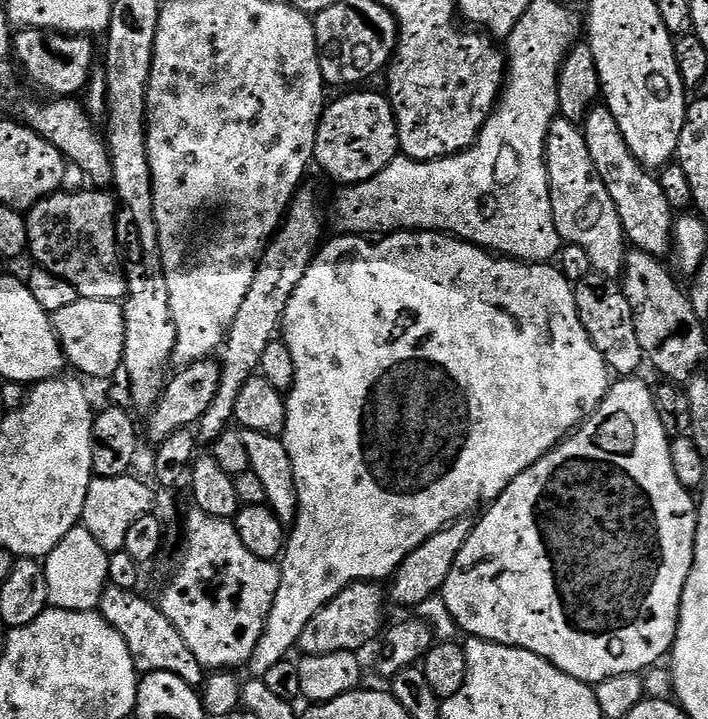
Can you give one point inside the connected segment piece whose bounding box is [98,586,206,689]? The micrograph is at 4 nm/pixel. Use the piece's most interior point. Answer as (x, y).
(154, 643)

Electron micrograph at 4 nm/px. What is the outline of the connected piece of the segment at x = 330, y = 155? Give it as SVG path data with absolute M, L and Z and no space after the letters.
M360 90L349 91L352 92L349 96L344 96L341 100L334 101L333 104L331 101L325 107L324 117L320 120L316 145L314 146L315 167L320 167L330 179L337 180L337 185L340 186L361 184L370 178L374 178L374 174L382 174L382 170L386 170L386 166L390 166L392 159L400 152L400 139L396 129L394 110L387 95L383 91L356 91Z

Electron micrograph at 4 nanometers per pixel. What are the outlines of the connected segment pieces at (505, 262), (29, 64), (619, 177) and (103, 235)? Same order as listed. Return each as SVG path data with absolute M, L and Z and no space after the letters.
M394 232L381 235L375 242L359 234L340 234L337 237L337 240L330 241L331 239L329 239L317 251L315 260L306 270L302 282L298 282L298 286L294 290L294 294L284 311L282 321L282 341L289 348L290 358L293 359L294 366L292 388L286 393L286 422L284 423L282 439L286 446L286 454L290 454L290 466L294 466L298 510L296 511L296 519L286 536L283 557L279 561L280 585L278 586L278 594L274 598L274 606L270 606L270 618L266 622L262 638L258 638L258 646L254 646L254 654L249 658L246 665L247 671L252 671L251 675L256 678L262 678L266 674L266 670L270 670L270 666L278 666L278 662L289 659L290 653L288 651L299 645L302 630L306 630L306 622L310 622L310 618L314 618L314 614L318 614L318 610L322 610L322 606L329 604L342 590L346 590L351 584L384 582L384 579L387 581L408 554L418 546L422 546L431 536L438 534L449 524L455 524L456 521L465 519L469 514L472 514L468 512L474 511L480 503L483 505L485 502L491 502L497 496L501 496L506 490L506 486L510 486L510 482L514 482L514 478L518 478L518 474L522 474L527 468L534 466L534 462L541 460L561 440L572 435L592 415L592 411L599 406L610 387L608 364L603 355L595 348L590 334L583 328L582 320L579 317L573 281L567 280L559 267L548 262L525 264L522 260L510 260L479 248L477 244L468 244L465 240L457 240L455 236L442 232Z
M21 28L13 35L12 51L19 71L28 75L34 87L49 92L52 98L76 98L87 89L94 76L92 63L96 60L96 48L88 40L91 39L87 35L69 36L67 32L53 32L46 28Z
M607 106L590 108L582 131L590 158L594 158L594 170L598 170L602 186L610 190L618 218L622 218L625 241L633 249L648 252L657 258L666 257L667 252L669 255L674 248L677 213L670 206L659 179L649 169L643 168L634 154L630 154L630 146L626 146L626 138L622 138L622 129L618 127L618 122L614 122L614 114L610 114Z
M61 190L27 209L28 252L39 267L70 282L77 297L120 302L128 295L128 282L121 250L116 243L118 204L104 193L107 191L90 191L68 193Z

